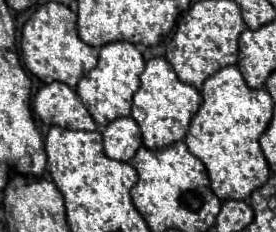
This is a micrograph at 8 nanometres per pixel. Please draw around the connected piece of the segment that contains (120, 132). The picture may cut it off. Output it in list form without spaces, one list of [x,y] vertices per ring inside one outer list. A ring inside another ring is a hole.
[[[124,116],[110,122],[104,128],[102,138],[106,156],[120,162],[130,162],[136,150],[142,146],[142,134],[132,116]]]

